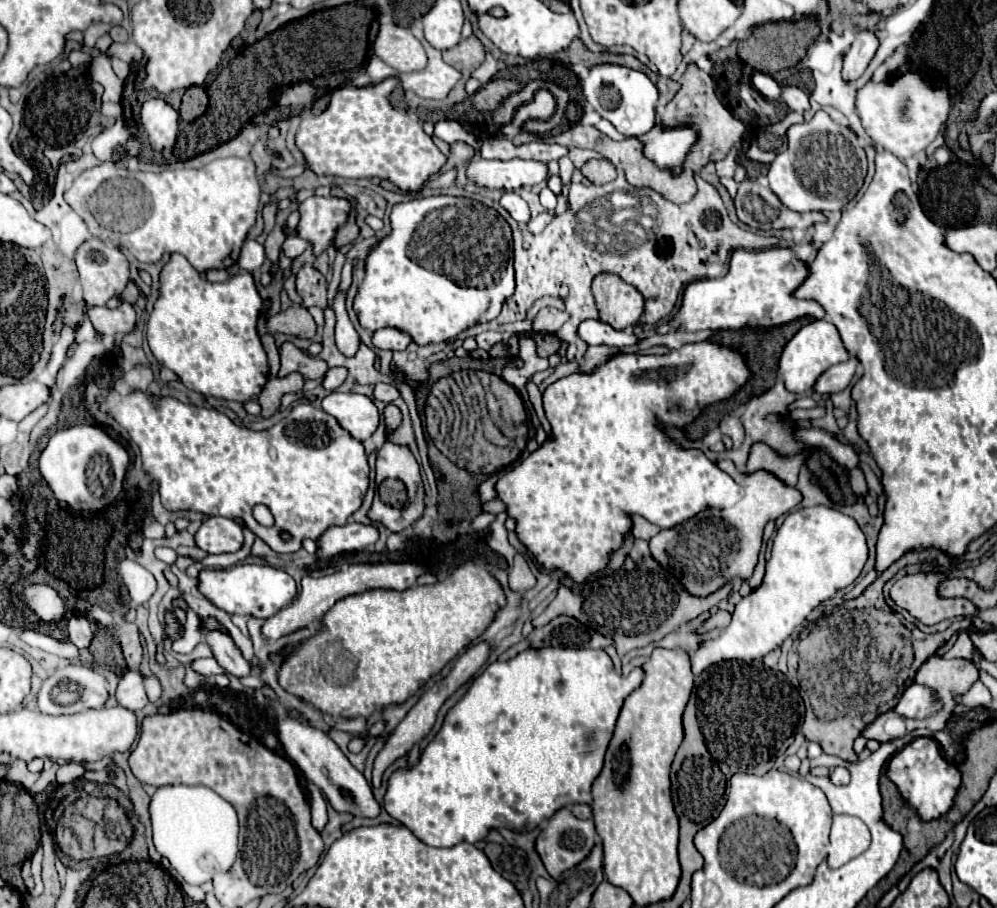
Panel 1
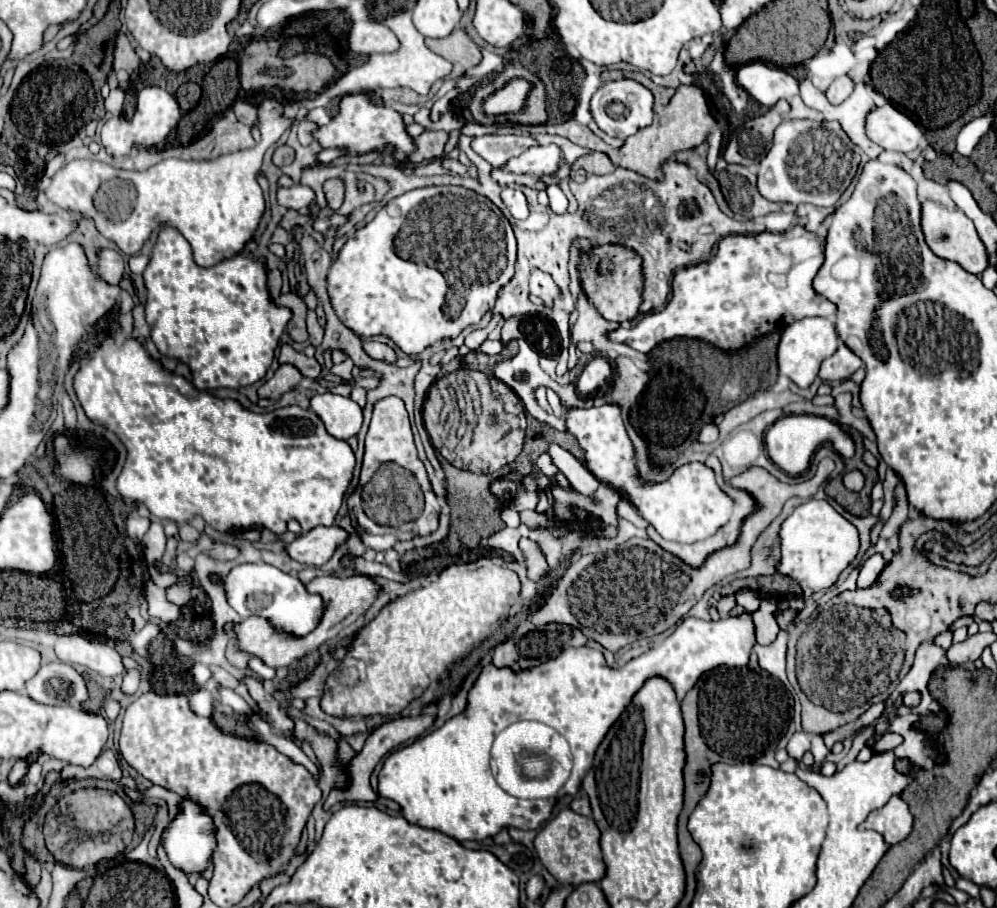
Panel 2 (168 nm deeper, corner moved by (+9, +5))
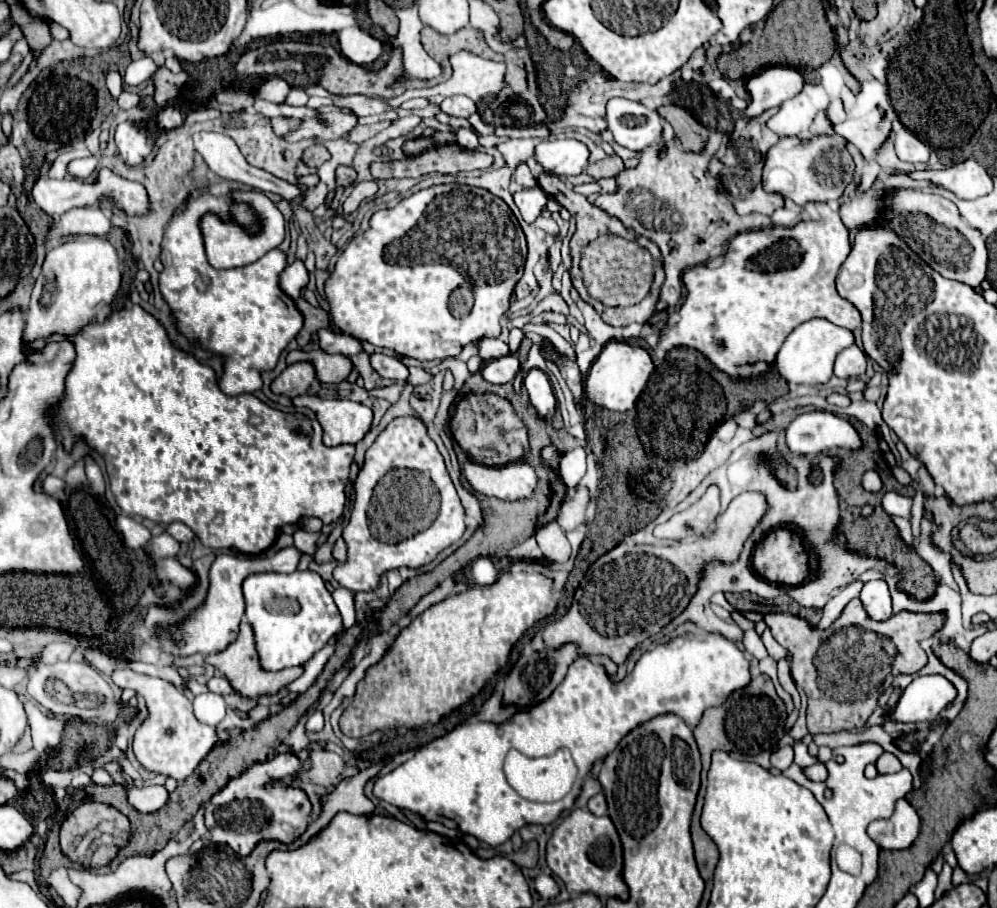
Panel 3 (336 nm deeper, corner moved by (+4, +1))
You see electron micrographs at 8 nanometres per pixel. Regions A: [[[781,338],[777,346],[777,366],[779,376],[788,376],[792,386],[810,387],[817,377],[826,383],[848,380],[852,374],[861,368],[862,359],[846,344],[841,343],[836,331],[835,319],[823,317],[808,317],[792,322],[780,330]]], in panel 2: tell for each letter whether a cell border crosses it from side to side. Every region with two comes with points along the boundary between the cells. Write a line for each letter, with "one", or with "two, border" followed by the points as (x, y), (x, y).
A: two, border (840, 342), (836, 349), (820, 364), (818, 376)

